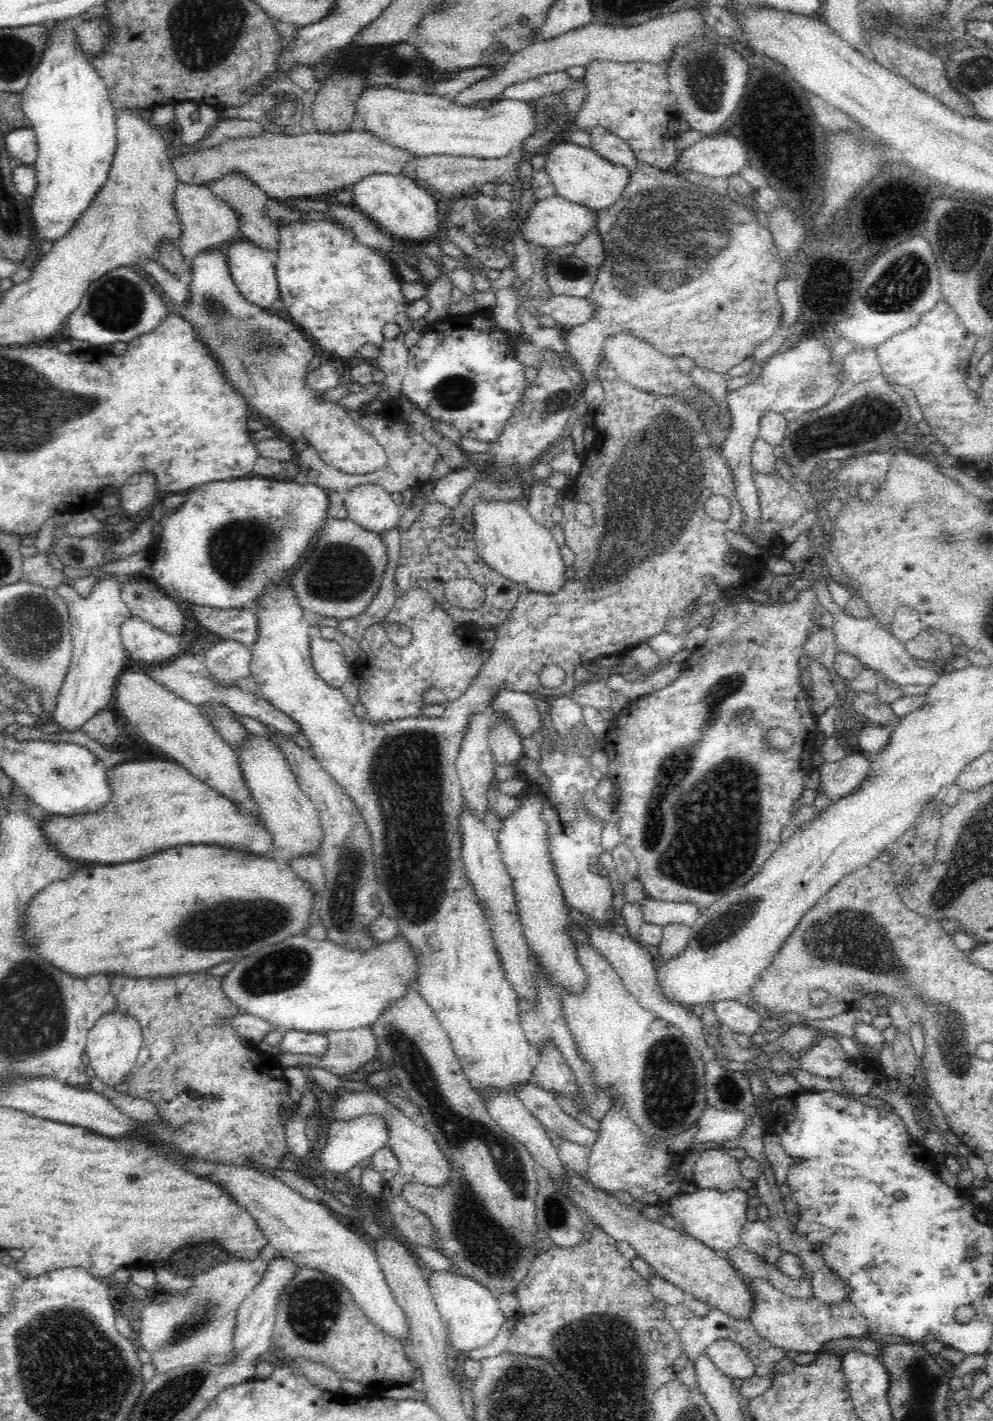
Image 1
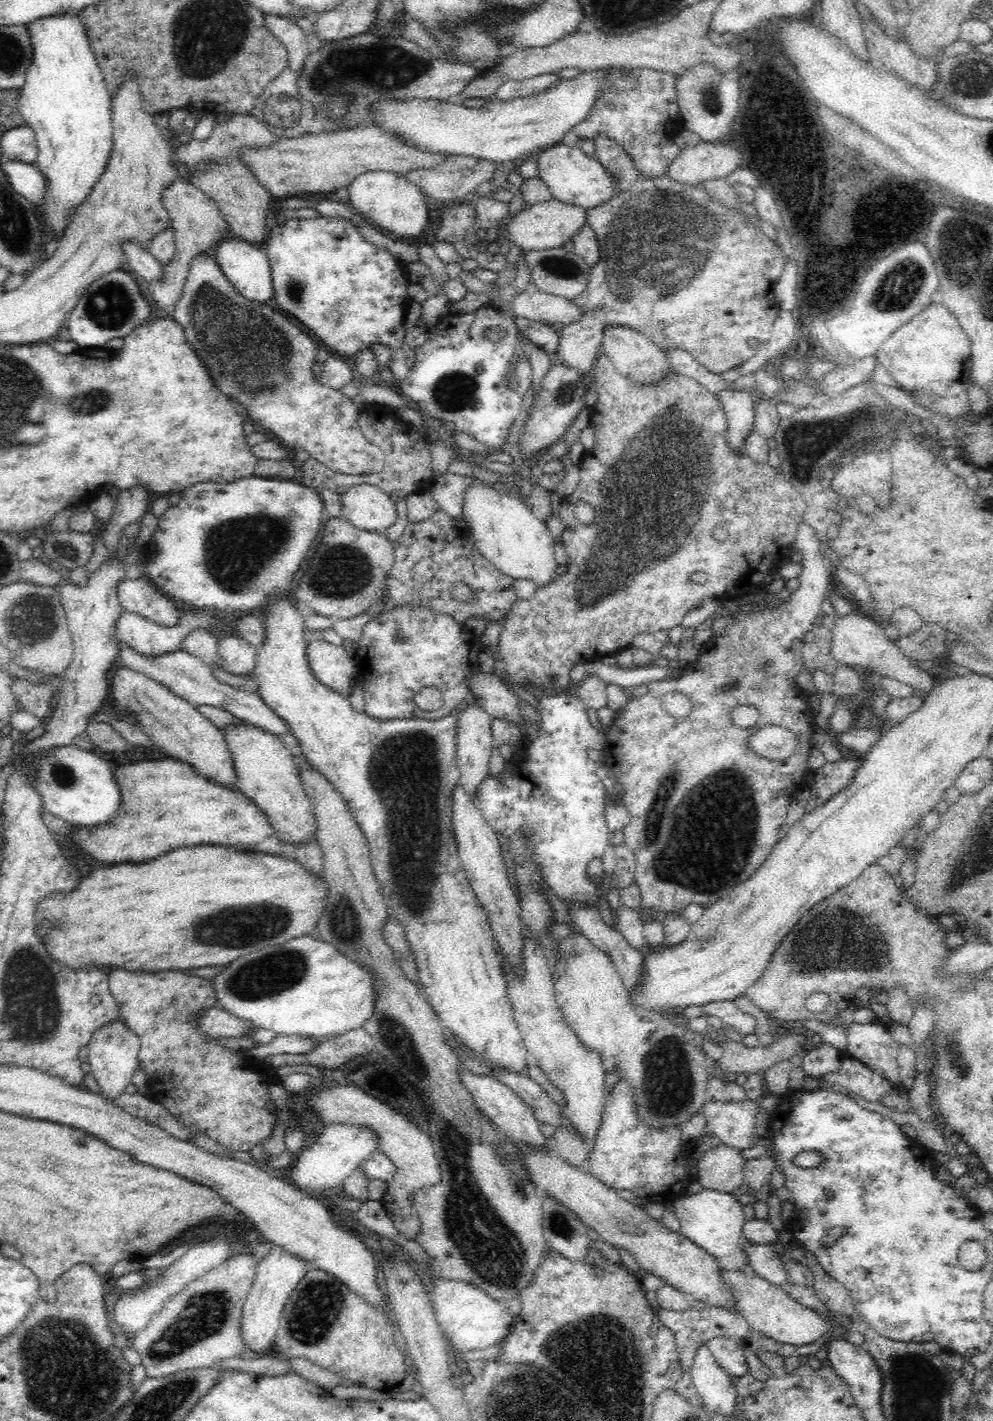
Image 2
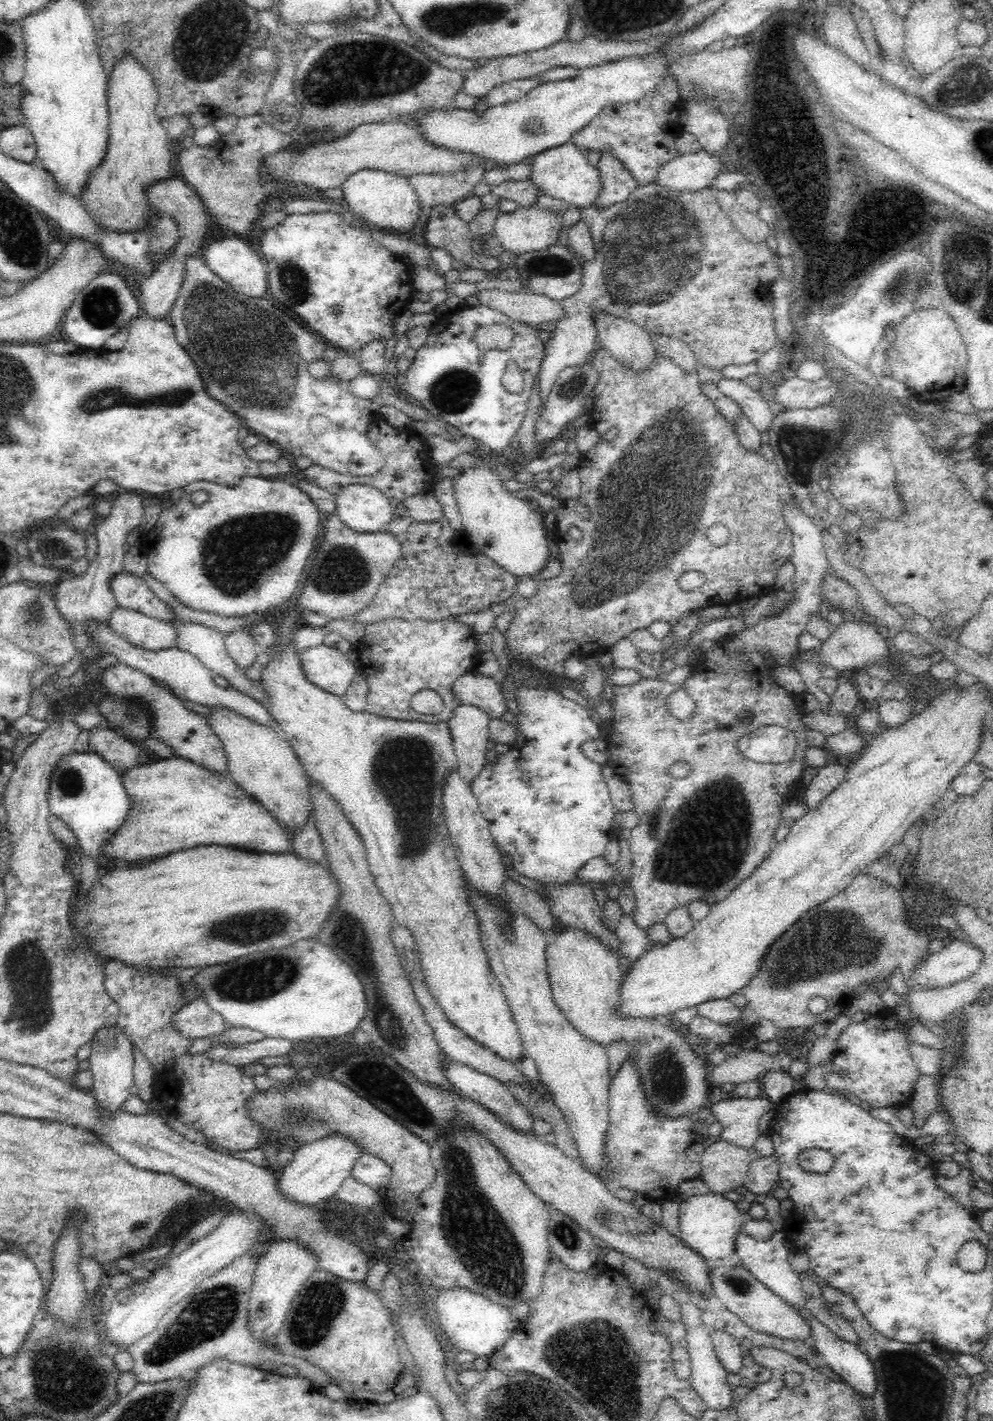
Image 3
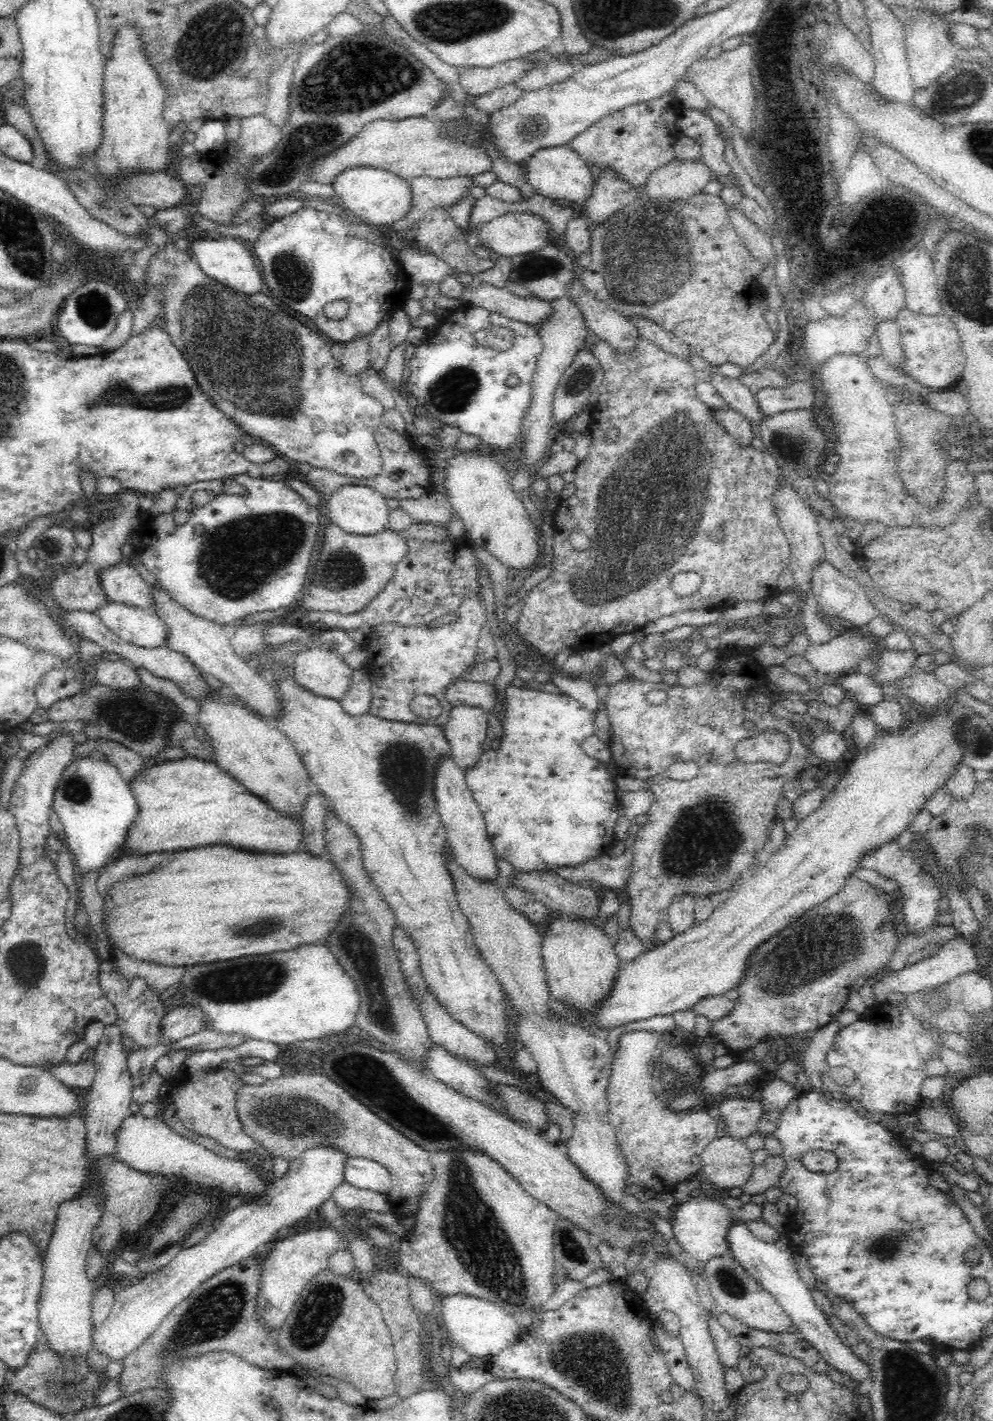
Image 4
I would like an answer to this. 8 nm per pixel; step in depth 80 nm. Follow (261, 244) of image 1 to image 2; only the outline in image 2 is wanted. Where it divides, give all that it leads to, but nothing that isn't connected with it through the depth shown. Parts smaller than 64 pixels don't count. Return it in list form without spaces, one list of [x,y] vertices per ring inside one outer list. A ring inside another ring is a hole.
[[[250,113],[232,115],[225,123],[218,123],[211,130],[212,134],[203,141],[192,139],[184,145],[174,148],[174,159],[189,170],[187,180],[202,191],[206,197],[214,199],[222,217],[226,219],[232,237],[242,238],[258,245],[268,240],[268,204],[273,196],[266,190],[248,165],[242,161],[244,149],[269,147],[280,137],[270,130],[260,120]]]

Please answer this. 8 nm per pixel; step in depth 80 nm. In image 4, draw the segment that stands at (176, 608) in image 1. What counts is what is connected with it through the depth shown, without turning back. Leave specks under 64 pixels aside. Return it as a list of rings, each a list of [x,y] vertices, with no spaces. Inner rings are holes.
[[[128,561],[104,568],[99,575],[100,587],[109,600],[153,612],[154,597],[148,583]]]

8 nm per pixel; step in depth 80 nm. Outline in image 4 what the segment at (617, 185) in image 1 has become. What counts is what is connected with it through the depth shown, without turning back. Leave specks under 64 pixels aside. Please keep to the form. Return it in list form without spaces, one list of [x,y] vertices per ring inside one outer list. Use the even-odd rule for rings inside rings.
[[[569,145],[540,148],[521,165],[524,168],[527,183],[535,190],[535,194],[551,199],[568,198],[573,204],[585,204],[590,198],[594,186],[591,170]]]

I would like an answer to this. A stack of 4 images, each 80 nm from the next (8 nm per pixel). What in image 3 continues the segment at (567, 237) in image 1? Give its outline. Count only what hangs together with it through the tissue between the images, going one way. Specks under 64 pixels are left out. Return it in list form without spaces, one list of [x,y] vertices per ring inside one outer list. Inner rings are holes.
[[[568,206],[560,215],[550,213],[548,209],[538,207],[520,207],[515,211],[500,213],[494,220],[493,236],[495,236],[504,250],[515,254],[542,250],[546,246],[552,246],[559,242],[558,232],[560,228],[567,228],[570,224],[576,224],[581,219],[581,211],[578,207]]]

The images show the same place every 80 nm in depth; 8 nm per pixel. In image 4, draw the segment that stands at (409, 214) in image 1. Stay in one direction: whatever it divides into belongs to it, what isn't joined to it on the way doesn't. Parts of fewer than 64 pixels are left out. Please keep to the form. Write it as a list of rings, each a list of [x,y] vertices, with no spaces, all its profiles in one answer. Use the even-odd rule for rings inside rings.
[[[355,167],[340,172],[332,182],[334,200],[355,219],[368,225],[392,224],[404,218],[412,204],[412,193],[409,181],[396,176],[392,172],[373,167]]]

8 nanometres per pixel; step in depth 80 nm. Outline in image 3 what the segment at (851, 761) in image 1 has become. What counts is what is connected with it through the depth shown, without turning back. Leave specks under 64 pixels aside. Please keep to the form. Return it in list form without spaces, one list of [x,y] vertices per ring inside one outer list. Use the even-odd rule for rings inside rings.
[[[829,760],[828,764],[818,769],[810,786],[806,788],[801,801],[804,809],[807,809],[806,812],[810,809],[815,809],[830,792],[833,792],[839,786],[838,784],[846,776],[848,767],[837,761]]]

